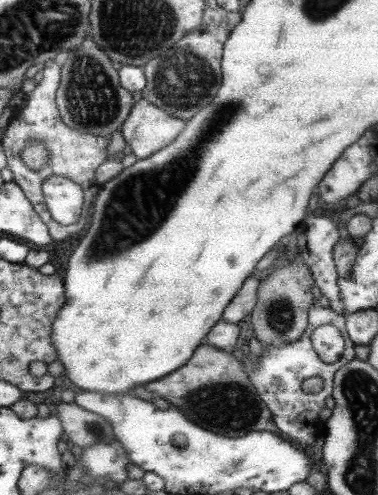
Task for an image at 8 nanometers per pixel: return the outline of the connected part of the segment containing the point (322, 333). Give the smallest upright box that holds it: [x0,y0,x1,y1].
[311,324,345,364]

